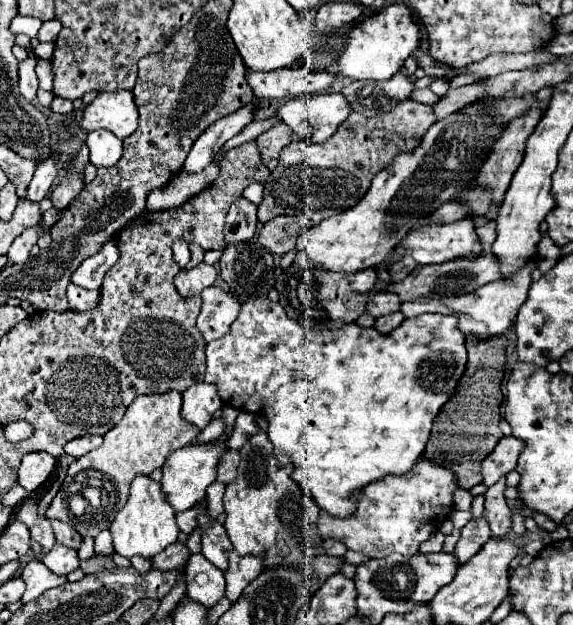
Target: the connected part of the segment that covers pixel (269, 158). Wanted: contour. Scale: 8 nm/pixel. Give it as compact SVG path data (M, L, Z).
M282 121L274 123L268 131L264 131L258 139L258 149L260 149L260 157L262 157L262 163L268 167L268 169L274 169L278 165L278 155L280 151L292 143L292 131L288 125L284 125Z

